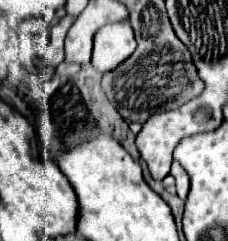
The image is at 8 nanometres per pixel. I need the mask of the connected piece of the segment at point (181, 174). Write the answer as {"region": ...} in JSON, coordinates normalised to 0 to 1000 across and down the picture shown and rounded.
{"region":[[[759,664],[759,697],[750,705],[759,705],[759,739],[776,755],[776,813],[811,830],[820,797],[829,797],[829,730],[820,730],[811,697],[776,664]]]}

